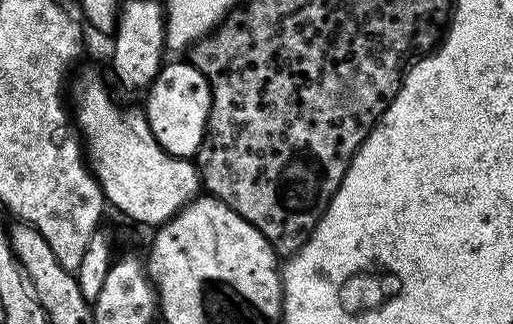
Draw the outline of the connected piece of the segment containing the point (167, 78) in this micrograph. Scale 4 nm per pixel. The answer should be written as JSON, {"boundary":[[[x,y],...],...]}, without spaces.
{"boundary":[[[191,62],[170,63],[161,66],[152,86],[147,88],[148,124],[164,151],[180,159],[192,159],[199,152],[204,133],[208,130],[212,90],[208,88],[208,79]]]}

